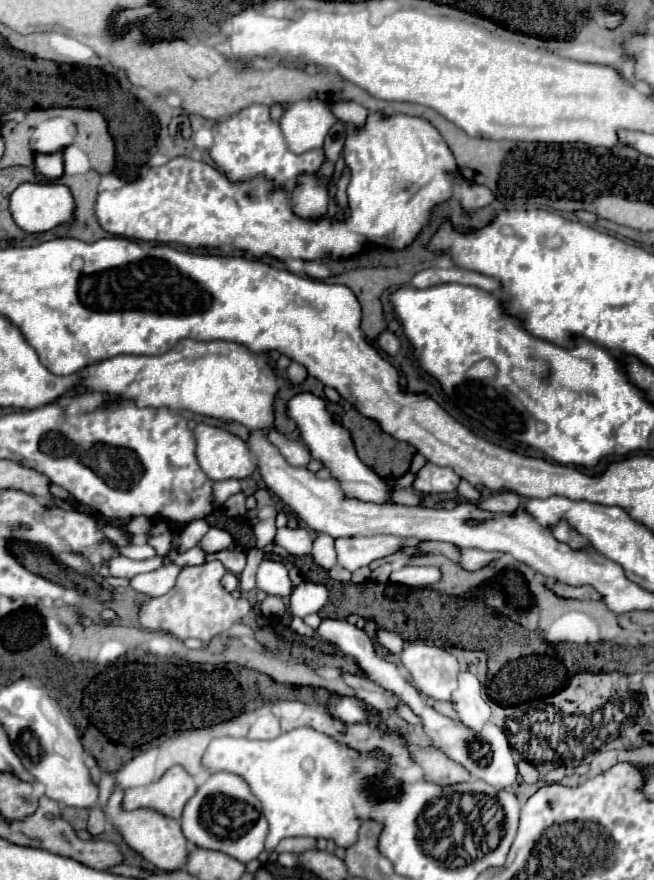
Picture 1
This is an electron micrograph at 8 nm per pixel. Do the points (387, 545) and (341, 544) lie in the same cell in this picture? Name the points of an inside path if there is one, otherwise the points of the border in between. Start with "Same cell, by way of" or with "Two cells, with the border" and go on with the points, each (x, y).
Same cell, by way of (365, 557)

